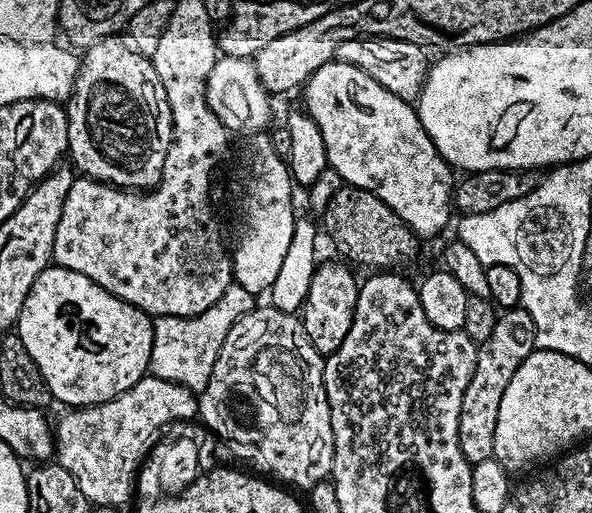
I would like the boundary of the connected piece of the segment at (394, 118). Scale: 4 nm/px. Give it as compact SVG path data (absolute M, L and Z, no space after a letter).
M330 61L324 63L321 68L315 69L313 75L310 76L303 84L305 90L304 110L309 112L309 116L315 121L315 125L319 125L319 129L323 133L323 145L327 149L327 157L329 158L329 166L334 167L339 173L339 177L350 187L358 187L359 189L373 191L376 197L382 199L391 210L401 218L407 226L409 226L418 237L425 235L437 235L449 223L449 207L451 211L451 200L455 195L455 176L454 168L437 152L435 145L427 137L427 133L423 129L421 119L417 116L414 104L405 102L394 93L388 92L383 85L379 85L378 81L369 77L367 73L355 65L342 63L338 61Z

